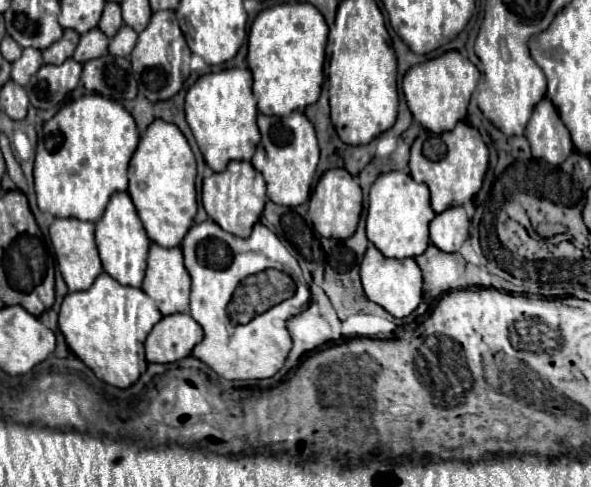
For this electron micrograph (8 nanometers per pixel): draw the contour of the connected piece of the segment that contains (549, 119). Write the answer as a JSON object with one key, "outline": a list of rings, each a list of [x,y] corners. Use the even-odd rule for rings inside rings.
{"outline":[[[547,97],[537,103],[525,129],[525,137],[531,145],[531,155],[551,165],[561,165],[573,153],[569,131]]]}

